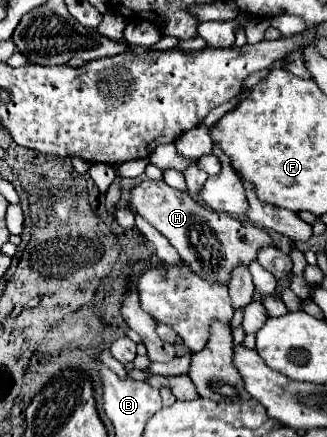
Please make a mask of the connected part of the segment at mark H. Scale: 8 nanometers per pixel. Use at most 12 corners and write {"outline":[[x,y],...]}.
{"outline":[[163,180],[129,208],[157,228],[193,274],[229,284],[271,236],[209,212]]}

